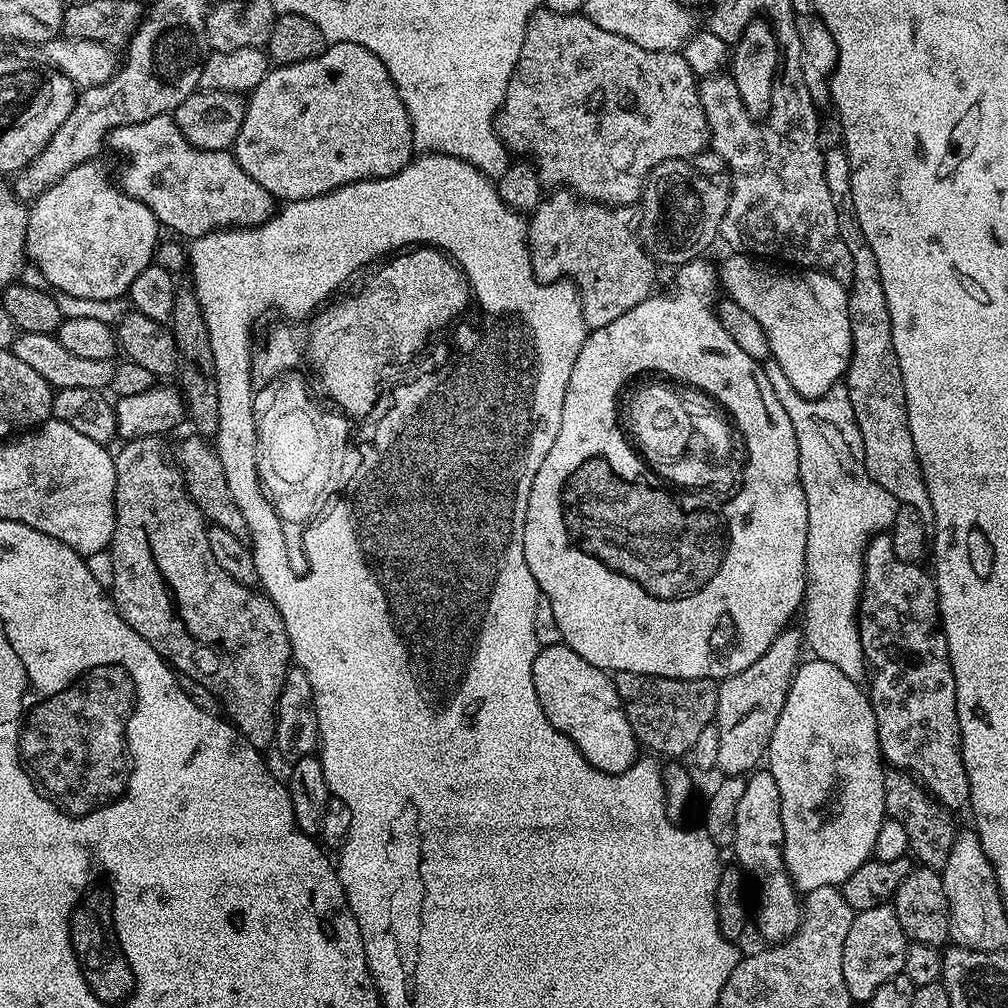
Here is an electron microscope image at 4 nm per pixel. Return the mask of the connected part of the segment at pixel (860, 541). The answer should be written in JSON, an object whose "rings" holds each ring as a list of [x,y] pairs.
{"rings":[[[774,362],[765,363],[764,373],[766,378],[770,378],[770,386],[774,386],[774,394],[778,394],[778,402],[782,402],[786,414],[790,414],[790,422],[798,438],[800,485],[808,507],[808,549],[804,555],[807,584],[802,601],[802,636],[805,641],[808,639],[812,647],[811,655],[815,659],[830,662],[830,666],[838,666],[846,678],[860,682],[870,672],[860,641],[858,623],[860,593],[864,587],[864,552],[873,536],[891,529],[898,505],[890,494],[886,494],[886,490],[882,490],[882,486],[878,486],[878,482],[872,480],[872,475],[866,470],[862,438],[854,410],[850,406],[847,387],[832,387],[825,396],[811,400],[790,386],[790,378],[786,378],[782,366]]]}

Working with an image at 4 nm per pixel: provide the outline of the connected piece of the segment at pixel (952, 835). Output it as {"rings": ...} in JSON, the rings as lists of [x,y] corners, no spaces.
{"rings":[[[888,770],[884,773],[886,798],[884,806],[887,815],[897,820],[906,830],[909,849],[920,852],[919,863],[925,868],[942,870],[948,861],[948,852],[954,846],[958,830],[952,826],[949,813],[932,799],[923,784],[904,770]]]}

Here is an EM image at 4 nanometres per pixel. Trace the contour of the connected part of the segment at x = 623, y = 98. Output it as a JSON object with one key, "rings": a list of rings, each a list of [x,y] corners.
{"rings":[[[537,10],[529,16],[521,51],[524,56],[520,56],[520,68],[516,68],[515,80],[511,82],[512,88],[508,88],[508,93],[504,95],[504,100],[500,103],[500,111],[496,114],[496,137],[504,143],[509,153],[520,158],[527,158],[536,167],[540,183],[545,189],[575,192],[585,201],[596,201],[599,204],[630,206],[634,204],[633,197],[636,196],[640,175],[645,168],[653,172],[656,166],[667,159],[681,162],[709,147],[710,137],[708,126],[704,121],[698,78],[690,70],[690,66],[686,66],[686,58],[679,51],[642,50],[642,46],[634,46],[634,42],[612,35],[610,30],[602,30],[594,26],[594,22],[590,22],[583,14],[563,16],[547,10]]]}

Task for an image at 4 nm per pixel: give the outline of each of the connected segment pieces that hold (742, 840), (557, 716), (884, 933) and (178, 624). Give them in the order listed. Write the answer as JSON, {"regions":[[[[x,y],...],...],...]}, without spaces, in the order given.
{"regions":[[[[756,770],[747,777],[746,790],[738,801],[738,814],[734,814],[734,834],[735,859],[753,881],[756,879],[756,888],[760,891],[756,924],[768,942],[783,942],[794,935],[800,926],[802,900],[797,885],[792,883],[784,871],[782,798],[778,794],[778,782],[774,782],[772,772]]],[[[561,642],[556,645],[541,647],[532,663],[532,677],[534,690],[538,694],[538,702],[550,722],[559,732],[563,732],[572,740],[572,744],[586,757],[600,772],[625,772],[637,763],[635,748],[638,737],[630,726],[628,716],[624,712],[624,705],[620,695],[616,692],[613,677],[603,668],[594,666],[582,658],[574,649]]],[[[879,904],[853,915],[850,934],[846,934],[846,946],[842,946],[842,974],[846,978],[846,990],[853,1001],[871,1000],[882,982],[903,973],[909,943],[908,935],[896,917],[895,907]]],[[[142,436],[138,440],[127,441],[124,449],[115,453],[116,461],[116,521],[114,522],[114,534],[110,551],[114,558],[114,586],[110,589],[111,599],[114,601],[116,611],[120,617],[136,631],[158,655],[165,657],[177,673],[188,676],[194,682],[210,690],[216,696],[222,708],[223,715],[227,717],[233,728],[243,734],[250,742],[250,746],[261,750],[271,749],[276,743],[276,703],[280,697],[280,691],[284,685],[284,679],[290,665],[293,663],[292,643],[288,637],[288,631],[284,625],[282,614],[276,608],[276,603],[268,599],[263,591],[253,590],[251,587],[232,580],[222,570],[210,552],[210,544],[207,541],[208,528],[206,521],[196,509],[196,504],[188,497],[188,491],[184,485],[184,475],[179,467],[171,459],[164,460],[164,452],[160,449],[161,437]]]]}

